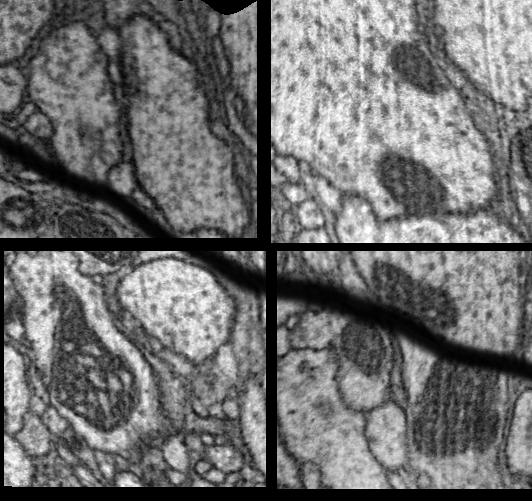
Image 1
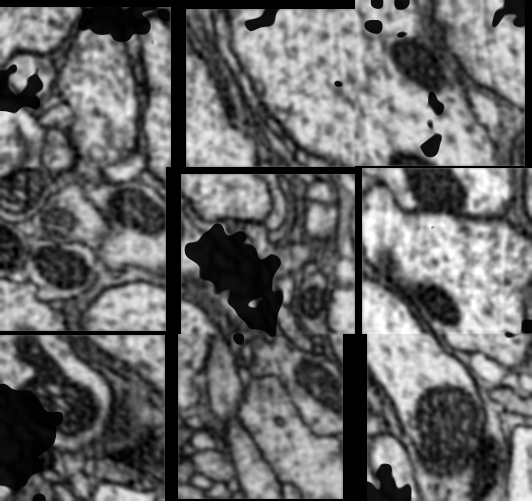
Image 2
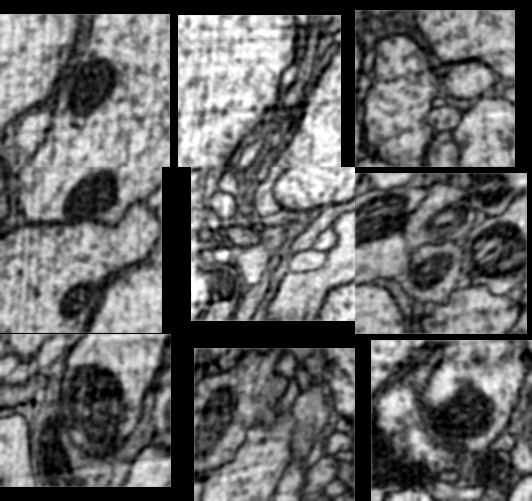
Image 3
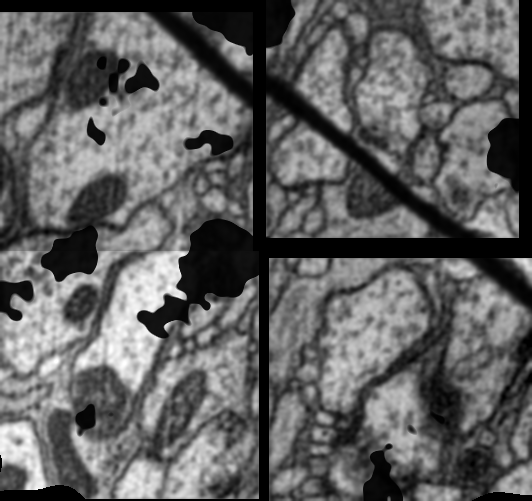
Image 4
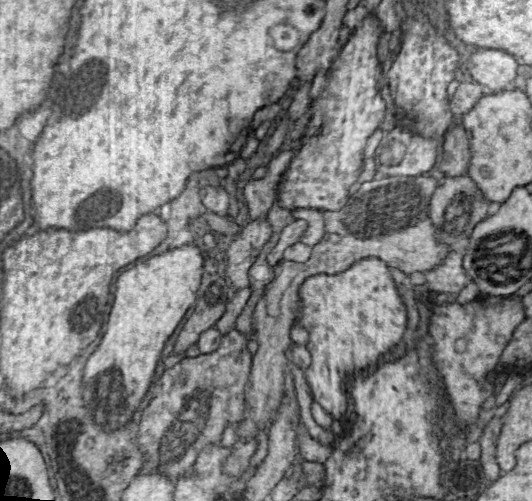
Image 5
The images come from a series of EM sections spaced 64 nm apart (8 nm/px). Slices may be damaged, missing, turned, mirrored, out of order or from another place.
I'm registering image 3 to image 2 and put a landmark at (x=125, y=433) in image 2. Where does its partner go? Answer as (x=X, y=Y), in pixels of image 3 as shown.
(x=409, y=435)

